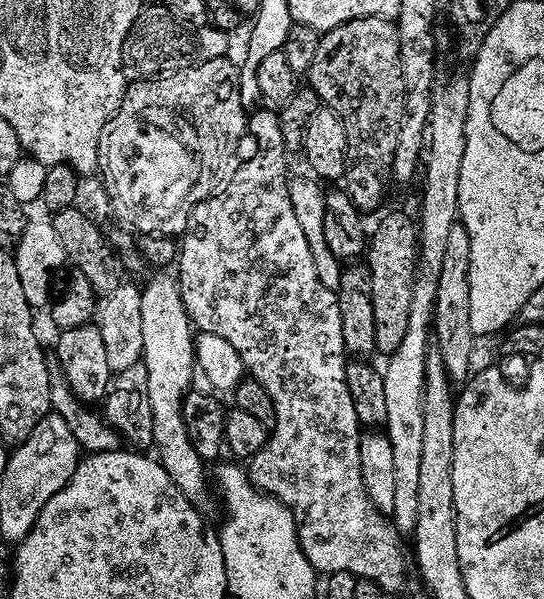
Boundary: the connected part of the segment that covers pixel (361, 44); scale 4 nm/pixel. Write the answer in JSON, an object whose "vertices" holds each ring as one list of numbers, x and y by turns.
{"vertices":[[361,17,337,25,332,31,319,36,317,53,305,72,306,82,314,89,320,104,333,109,341,117,347,134,347,174,345,190,353,206,368,213,383,203,387,186,392,186,391,166,397,149,397,135,401,133,401,117,405,109,405,81,401,77,401,49,399,29,390,19]]}

